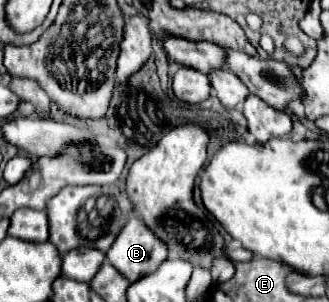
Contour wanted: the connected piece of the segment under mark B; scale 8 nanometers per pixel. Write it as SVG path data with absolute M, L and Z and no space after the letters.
M131 216L125 228L119 232L113 248L107 252L107 260L127 276L129 282L155 272L155 268L167 258L167 246L157 238L139 218Z

